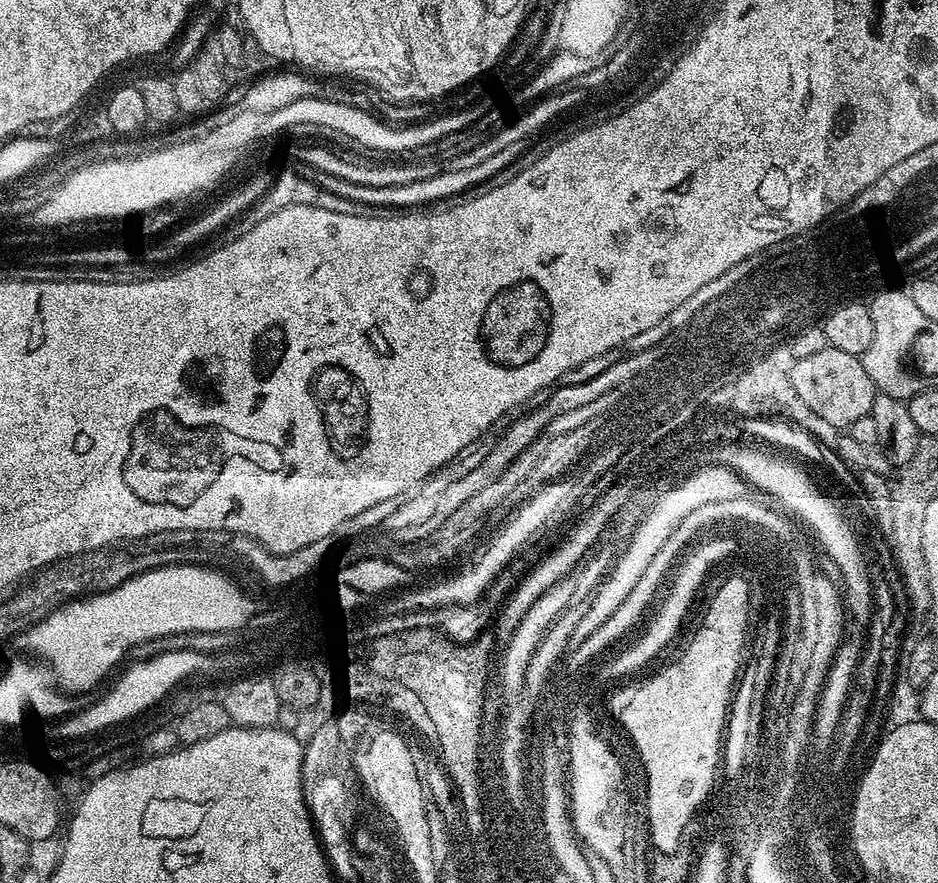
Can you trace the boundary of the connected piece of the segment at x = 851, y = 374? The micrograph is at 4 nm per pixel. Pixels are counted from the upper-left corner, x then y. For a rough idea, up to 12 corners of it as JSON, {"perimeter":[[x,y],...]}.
{"perimeter":[[826,347],[795,361],[794,394],[839,430],[878,395],[863,359]]}

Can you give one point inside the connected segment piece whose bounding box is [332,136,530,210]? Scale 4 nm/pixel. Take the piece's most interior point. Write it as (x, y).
(442, 185)

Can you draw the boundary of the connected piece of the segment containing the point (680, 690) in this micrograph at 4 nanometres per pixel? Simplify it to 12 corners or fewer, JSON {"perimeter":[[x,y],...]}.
{"perimeter":[[723,588],[684,653],[615,705],[648,759],[655,851],[679,850],[721,765],[748,591]]}

